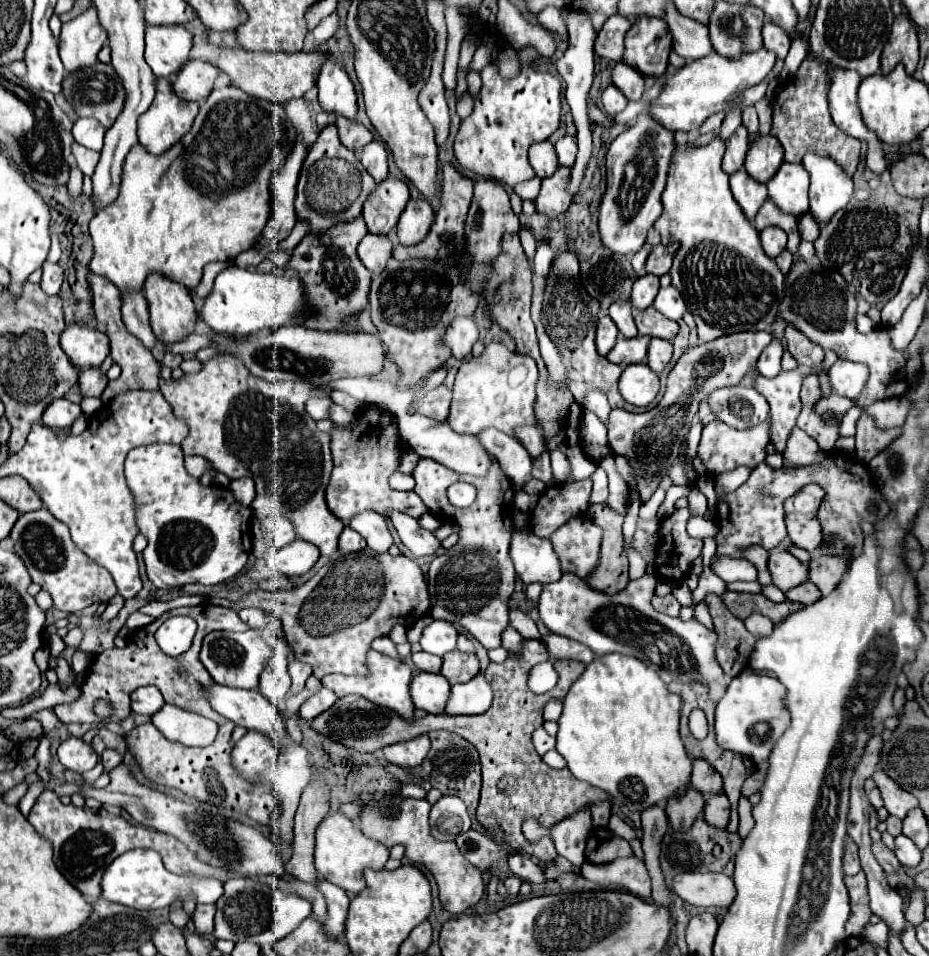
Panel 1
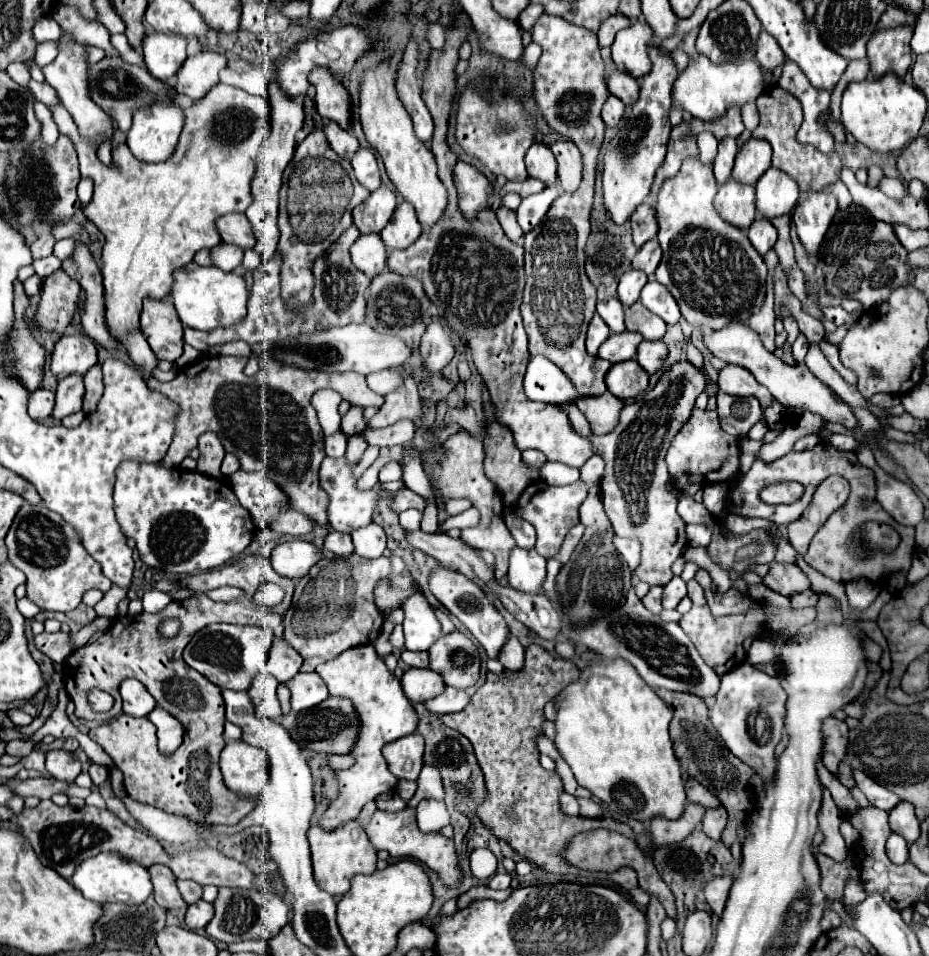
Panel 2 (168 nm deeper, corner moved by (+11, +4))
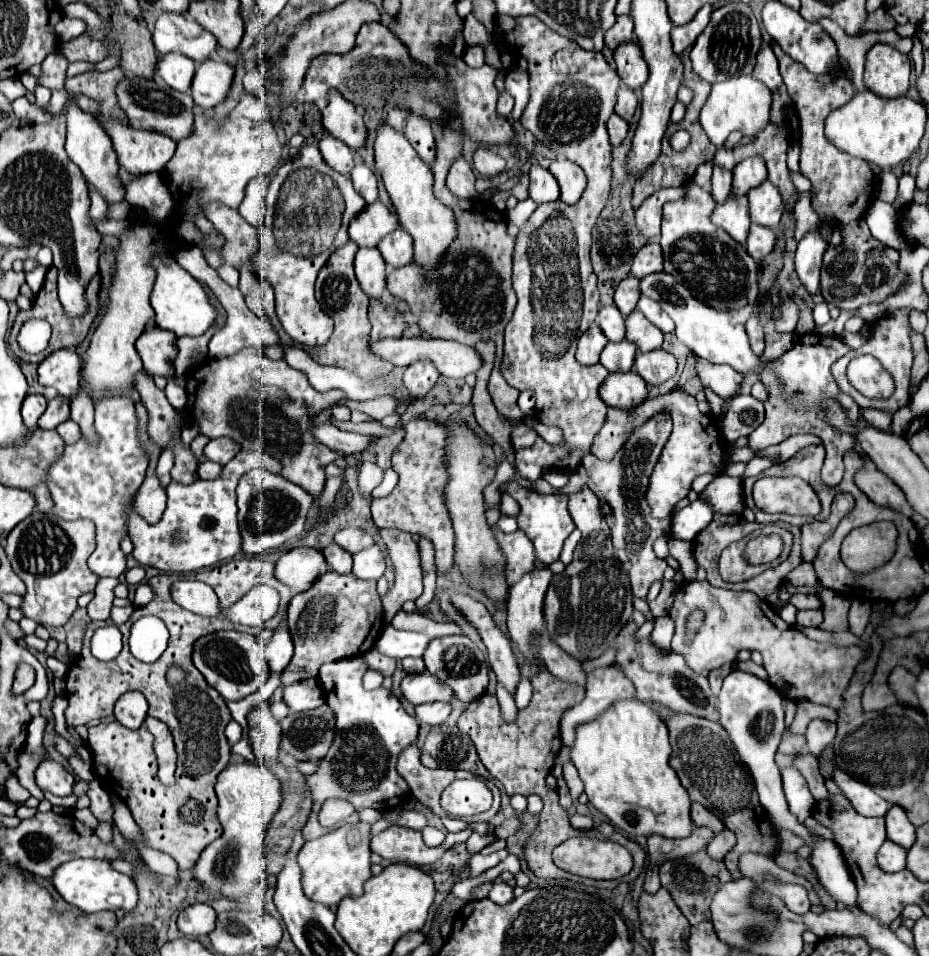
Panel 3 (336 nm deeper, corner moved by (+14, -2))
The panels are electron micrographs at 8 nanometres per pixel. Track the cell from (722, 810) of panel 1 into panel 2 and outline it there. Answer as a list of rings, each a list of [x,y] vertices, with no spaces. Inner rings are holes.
[[[719,805],[719,809],[705,809],[703,831],[707,833],[707,837],[719,839],[721,831],[725,829],[725,823],[727,823],[727,811],[723,809],[723,805]]]

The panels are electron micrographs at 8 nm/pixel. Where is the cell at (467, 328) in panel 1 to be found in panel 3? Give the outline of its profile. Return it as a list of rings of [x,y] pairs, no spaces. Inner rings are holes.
[[[416,361],[416,363],[408,365],[404,371],[404,377],[402,377],[404,387],[410,393],[408,401],[414,403],[416,399],[426,397],[426,393],[436,385],[438,377],[440,377],[440,373],[436,371],[436,367],[430,361]]]

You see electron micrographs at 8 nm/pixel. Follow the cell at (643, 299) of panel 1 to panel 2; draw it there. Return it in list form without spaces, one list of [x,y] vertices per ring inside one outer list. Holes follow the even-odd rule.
[[[627,271],[619,281],[619,301],[629,307],[639,301],[639,293],[647,283],[647,275],[643,271]]]

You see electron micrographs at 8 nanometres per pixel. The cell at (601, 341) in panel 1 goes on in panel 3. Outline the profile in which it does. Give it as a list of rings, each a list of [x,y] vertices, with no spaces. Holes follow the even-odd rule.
[[[596,323],[590,325],[590,329],[584,331],[584,335],[578,341],[578,349],[576,349],[578,363],[580,365],[596,365],[606,343],[608,343],[608,339],[602,333],[602,329]]]

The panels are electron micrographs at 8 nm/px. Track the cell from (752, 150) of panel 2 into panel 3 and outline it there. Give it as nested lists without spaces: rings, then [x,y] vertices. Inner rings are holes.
[[[760,157],[740,161],[732,173],[732,195],[746,195],[752,187],[758,187],[762,181],[766,181],[766,165]]]

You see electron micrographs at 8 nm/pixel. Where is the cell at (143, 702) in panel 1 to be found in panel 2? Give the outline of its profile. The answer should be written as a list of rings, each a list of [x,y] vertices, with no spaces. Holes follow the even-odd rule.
[[[125,679],[121,683],[121,697],[123,697],[123,713],[131,717],[145,717],[155,709],[155,699],[137,679]]]

